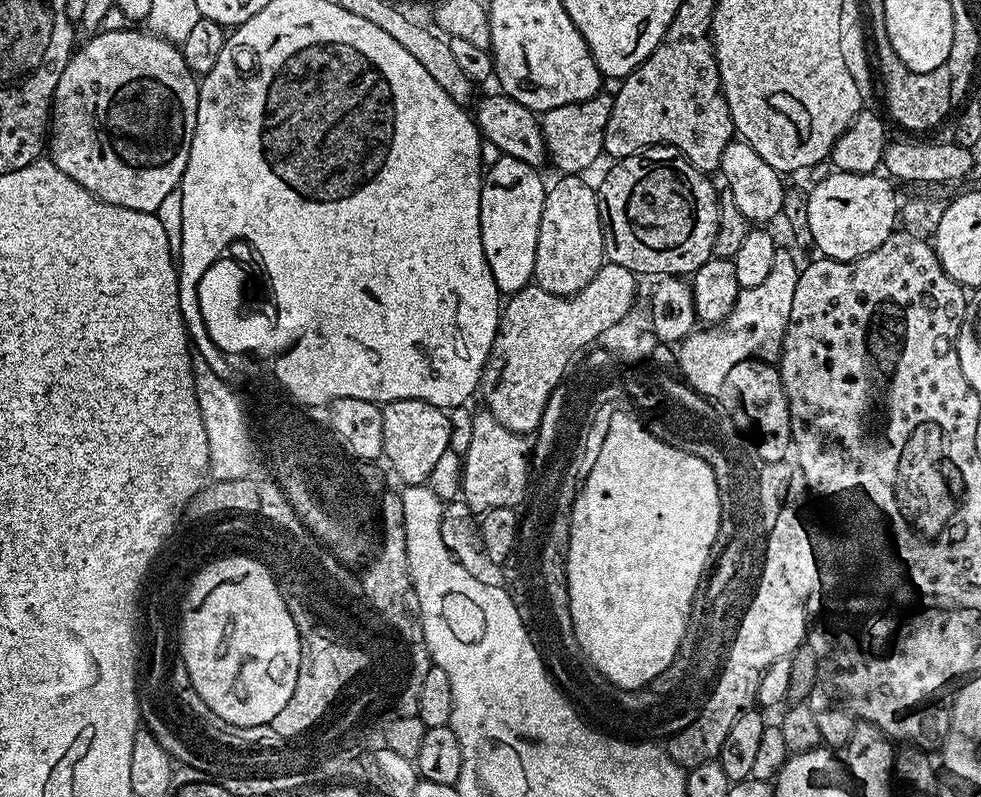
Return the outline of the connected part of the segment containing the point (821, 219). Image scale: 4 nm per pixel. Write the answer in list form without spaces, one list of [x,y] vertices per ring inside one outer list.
[[[829,171],[826,178],[815,181],[811,185],[812,192],[807,193],[808,217],[810,218],[810,234],[815,251],[828,256],[829,261],[833,260],[856,260],[860,256],[870,254],[886,238],[890,238],[898,224],[898,199],[893,181],[880,174],[867,172],[866,174],[854,174],[853,172]]]

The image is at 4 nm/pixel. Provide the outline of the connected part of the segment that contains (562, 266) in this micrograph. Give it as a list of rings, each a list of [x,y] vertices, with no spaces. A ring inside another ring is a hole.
[[[564,174],[559,179],[544,194],[532,274],[534,283],[542,286],[542,290],[559,296],[572,296],[590,283],[606,263],[604,231],[600,225],[596,188],[588,185],[580,174]]]

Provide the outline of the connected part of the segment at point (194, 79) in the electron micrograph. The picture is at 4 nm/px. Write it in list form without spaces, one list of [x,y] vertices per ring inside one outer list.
[[[129,26],[126,29],[105,32],[100,30],[91,38],[85,39],[84,48],[77,47],[68,60],[61,78],[58,79],[57,88],[52,95],[54,101],[54,131],[50,136],[50,159],[52,163],[62,170],[78,186],[82,186],[90,194],[98,199],[105,200],[114,206],[126,206],[126,210],[142,210],[143,212],[156,212],[158,206],[166,199],[166,194],[177,191],[180,187],[180,180],[184,177],[186,162],[190,158],[190,142],[194,138],[196,119],[198,118],[198,94],[200,85],[198,76],[190,70],[183,57],[181,49],[161,36],[151,31],[135,32],[135,27]]]

